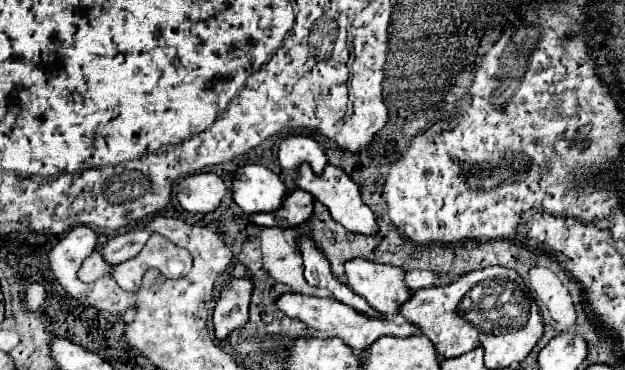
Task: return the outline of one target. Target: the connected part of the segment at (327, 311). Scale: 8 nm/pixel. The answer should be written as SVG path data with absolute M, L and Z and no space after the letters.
M283 294L277 300L279 310L283 310L289 318L299 318L303 320L311 330L321 332L321 334L335 334L337 338L345 340L353 350L363 352L367 350L367 346L371 346L377 338L381 336L399 336L399 338L407 338L419 332L419 328L415 328L415 324L411 322L403 322L403 324L395 324L393 320L385 320L385 318L369 318L365 314L359 314L357 310L353 310L351 306L331 300L331 298L317 298L317 296L305 296L305 294Z

